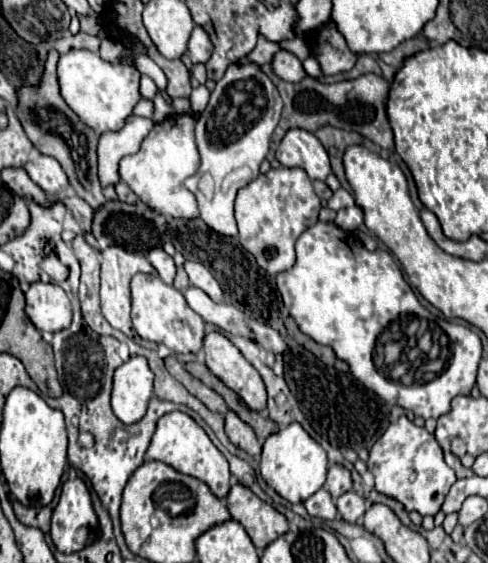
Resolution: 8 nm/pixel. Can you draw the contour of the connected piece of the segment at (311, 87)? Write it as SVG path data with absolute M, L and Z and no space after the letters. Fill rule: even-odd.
M261 65L261 71L275 83L275 87L281 93L283 99L283 113L281 121L273 133L273 141L279 143L283 135L293 129L305 129L309 133L319 131L325 125L345 129L345 131L355 131L361 137L373 141L381 149L393 149L393 131L387 123L385 115L385 99L389 93L389 83L375 75L375 73L365 73L353 81L339 81L339 83L321 83L319 79L305 75L299 83L287 83L281 81L273 75L269 65Z

